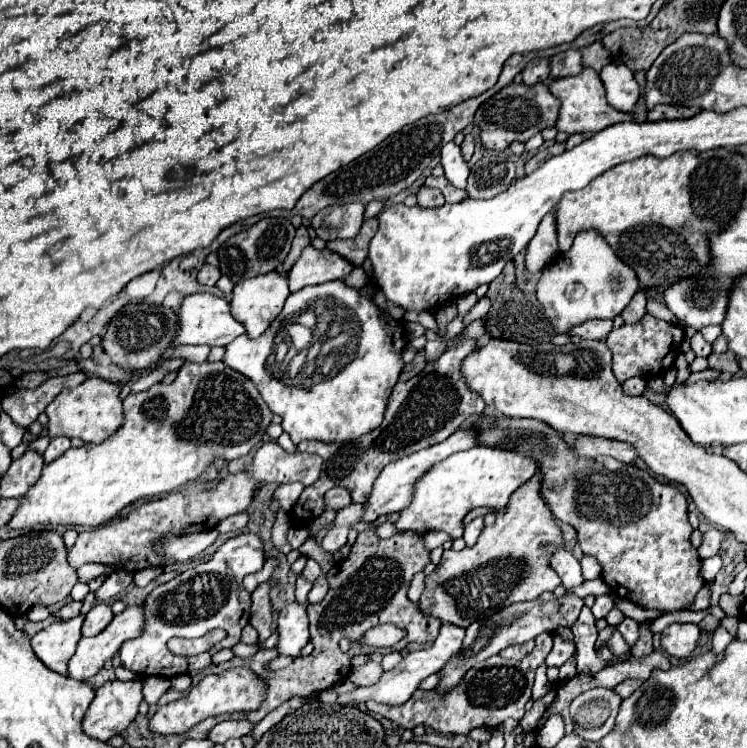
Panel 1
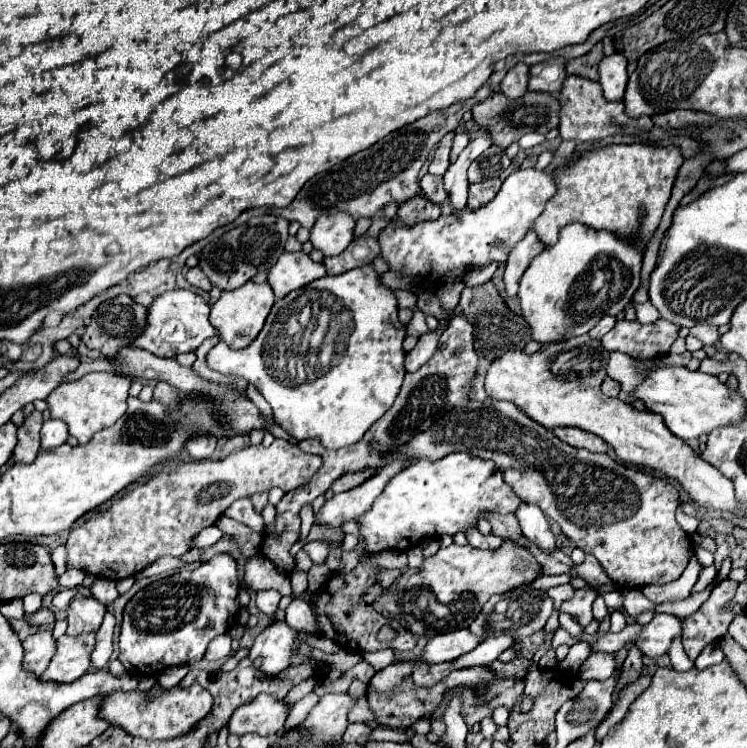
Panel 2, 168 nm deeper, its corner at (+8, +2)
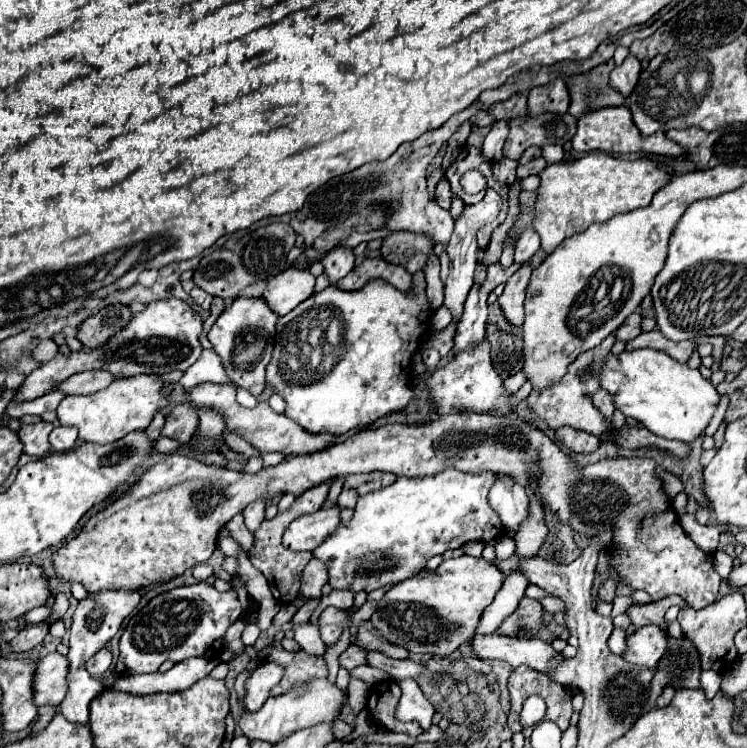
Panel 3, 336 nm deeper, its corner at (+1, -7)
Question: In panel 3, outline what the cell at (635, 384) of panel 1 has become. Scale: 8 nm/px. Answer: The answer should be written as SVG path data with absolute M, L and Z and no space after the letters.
M600 389L596 391L596 397L592 397L592 403L602 411L602 415L606 415L608 419L612 417L612 413L616 411L616 405L614 405L614 399L612 395L606 391L606 389Z

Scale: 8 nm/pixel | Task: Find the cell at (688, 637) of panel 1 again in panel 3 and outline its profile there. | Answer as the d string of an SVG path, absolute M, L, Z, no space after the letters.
M646 625L634 631L634 635L628 637L628 649L624 653L624 659L634 665L644 665L654 669L658 661L668 651L668 633L660 629L658 625Z

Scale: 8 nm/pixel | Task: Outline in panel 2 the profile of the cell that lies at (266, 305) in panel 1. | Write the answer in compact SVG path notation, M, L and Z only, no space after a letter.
M247 282L241 288L221 292L221 298L211 308L209 322L219 332L219 340L223 340L233 350L241 350L241 348L249 346L249 342L253 342L253 336L257 336L261 332L265 318L271 312L273 302L275 302L275 294L267 282L263 282L263 284Z

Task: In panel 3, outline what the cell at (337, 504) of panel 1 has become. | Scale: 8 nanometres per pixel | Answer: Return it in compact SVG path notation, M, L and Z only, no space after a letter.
M358 473L358 475L348 475L344 479L344 489L356 489L358 495L366 495L378 489L388 487L390 483L394 483L398 477L392 473Z

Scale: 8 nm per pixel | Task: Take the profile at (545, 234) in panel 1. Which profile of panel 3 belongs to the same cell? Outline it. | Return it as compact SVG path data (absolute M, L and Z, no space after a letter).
M524 263L508 279L508 283L504 287L504 293L498 297L498 303L500 303L506 319L512 325L522 325L522 321L524 321L524 295L526 295L530 273L532 273L532 267L528 263Z

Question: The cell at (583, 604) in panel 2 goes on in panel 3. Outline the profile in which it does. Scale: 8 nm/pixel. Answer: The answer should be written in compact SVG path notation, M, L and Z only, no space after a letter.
M616 577L606 579L606 581L600 585L600 589L598 589L599 598L606 603L612 603L616 596L616 585L618 585L618 579L616 579Z

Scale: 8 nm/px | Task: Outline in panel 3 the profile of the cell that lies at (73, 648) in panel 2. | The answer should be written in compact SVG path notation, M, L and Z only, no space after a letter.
M60 653L46 655L36 669L34 703L60 705L68 693L68 657Z

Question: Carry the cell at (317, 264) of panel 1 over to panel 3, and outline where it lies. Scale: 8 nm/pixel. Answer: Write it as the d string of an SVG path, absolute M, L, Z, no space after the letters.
M288 267L268 281L262 297L268 305L272 305L272 311L284 315L314 293L314 281L316 279L308 269Z

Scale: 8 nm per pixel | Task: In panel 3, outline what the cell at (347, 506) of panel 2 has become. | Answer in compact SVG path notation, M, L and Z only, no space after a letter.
M322 507L312 515L294 519L284 531L282 543L294 551L314 551L340 525L340 507Z

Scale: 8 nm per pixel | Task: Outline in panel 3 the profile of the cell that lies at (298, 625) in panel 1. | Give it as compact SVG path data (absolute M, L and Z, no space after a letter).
M264 661L248 679L246 683L246 709L248 711L258 711L264 701L270 697L270 689L274 685L280 683L280 679L284 677L286 667L282 667L280 663L272 663L272 661Z

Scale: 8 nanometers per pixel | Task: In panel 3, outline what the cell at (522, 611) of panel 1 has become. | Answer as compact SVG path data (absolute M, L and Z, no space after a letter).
M524 597L518 603L516 611L504 619L504 623L498 627L498 631L504 635L518 635L520 631L536 633L544 627L544 615L546 615L546 611L536 599Z

